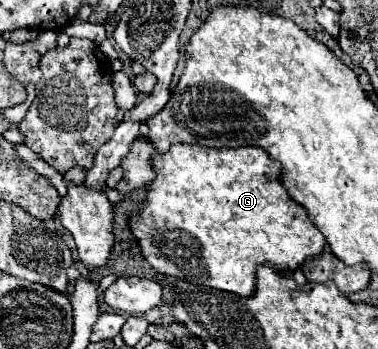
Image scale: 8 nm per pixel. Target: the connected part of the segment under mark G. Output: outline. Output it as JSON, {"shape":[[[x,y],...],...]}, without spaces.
{"shape":[[[174,144],[170,146],[168,152],[164,154],[154,154],[152,156],[152,170],[154,170],[154,180],[150,182],[150,186],[146,188],[146,200],[140,204],[138,212],[132,214],[130,218],[130,232],[138,242],[140,254],[146,258],[146,262],[160,274],[166,276],[174,276],[180,280],[192,280],[194,284],[202,284],[208,288],[216,288],[216,290],[224,290],[224,292],[236,292],[238,296],[250,296],[254,292],[254,274],[256,274],[256,264],[272,264],[276,266],[276,270],[282,272],[294,272],[296,268],[300,268],[300,264],[308,258],[312,258],[312,254],[320,254],[324,250],[324,236],[322,232],[314,226],[314,222],[308,218],[304,206],[300,206],[298,202],[294,202],[288,194],[286,188],[280,186],[280,182],[274,178],[278,176],[278,164],[274,164],[274,160],[256,146],[240,146],[240,148],[206,148],[206,146],[198,146],[198,144]]]}

